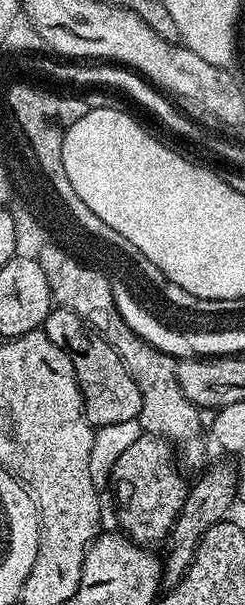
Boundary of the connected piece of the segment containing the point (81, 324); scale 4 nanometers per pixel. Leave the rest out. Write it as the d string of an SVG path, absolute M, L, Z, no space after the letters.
M54 308L46 317L44 332L48 336L48 340L52 340L52 344L56 344L56 348L60 348L68 356L68 360L72 360L72 368L76 372L76 380L82 393L82 403L86 409L86 418L91 426L97 428L119 424L138 417L142 403L140 388L136 388L136 380L132 380L132 376L124 368L120 356L116 356L114 349L108 345L105 338L97 330L87 326L83 318L76 316L76 312Z

